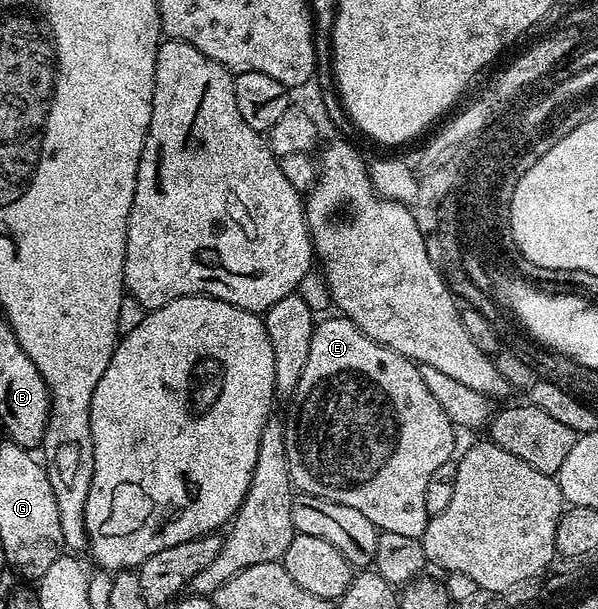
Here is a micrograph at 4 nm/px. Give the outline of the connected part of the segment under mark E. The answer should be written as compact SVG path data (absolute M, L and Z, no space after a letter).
M335 314L332 320L320 319L315 326L313 342L309 346L309 358L305 361L305 370L301 370L301 382L297 382L297 390L293 397L295 413L286 417L283 437L285 450L289 454L289 474L291 483L300 493L309 496L320 496L345 506L353 506L353 510L361 510L369 522L373 522L380 532L393 531L394 534L405 534L408 538L420 539L427 528L429 519L425 510L425 489L433 470L441 466L441 462L452 459L455 452L455 435L457 429L451 419L441 410L437 398L429 394L429 386L425 386L425 378L419 373L420 365L414 360L405 358L385 346L381 346L373 338L369 338L353 321L342 314Z

